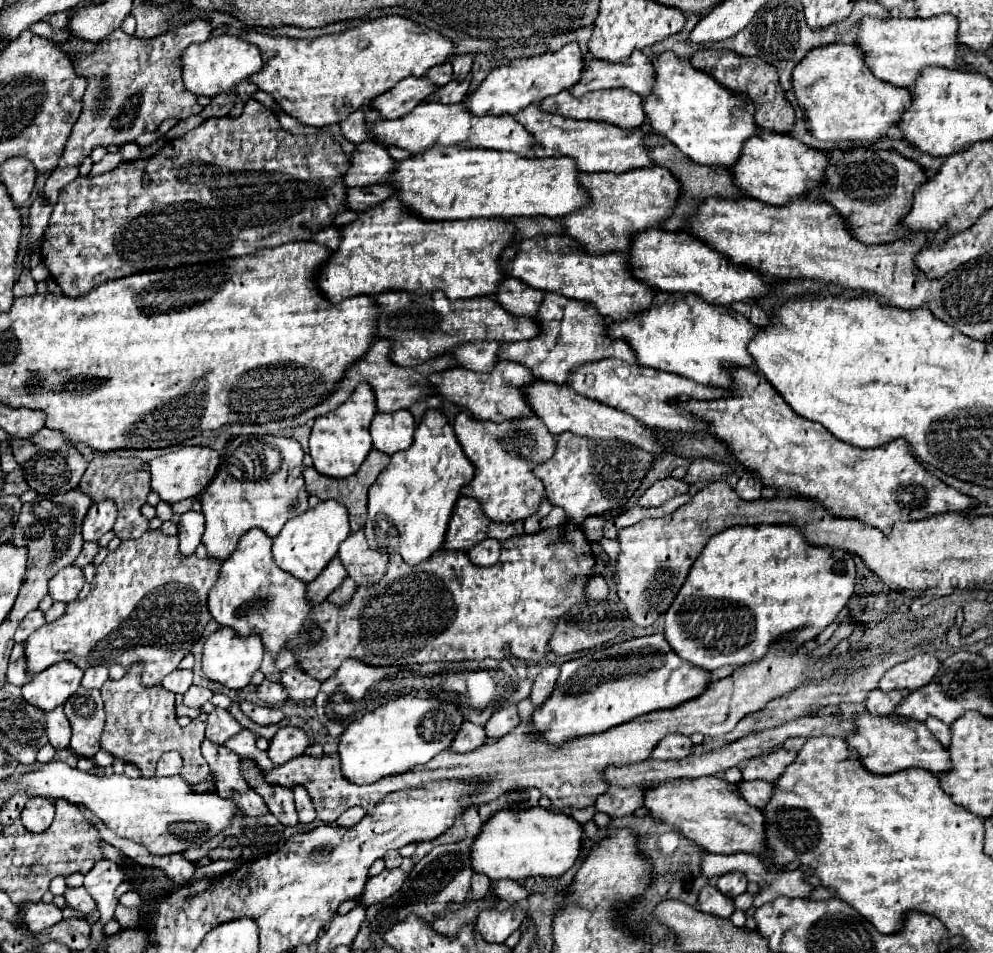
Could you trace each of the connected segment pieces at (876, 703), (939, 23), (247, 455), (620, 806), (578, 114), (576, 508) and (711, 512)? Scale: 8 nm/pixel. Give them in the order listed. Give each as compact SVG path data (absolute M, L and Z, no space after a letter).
M874 689L874 691L870 691L870 695L866 699L866 709L874 715L892 715L906 695L908 695L906 689L890 691L890 693L882 693L880 689Z
M938 15L932 19L862 19L858 47L866 53L866 63L878 79L896 87L912 89L926 67L944 67L966 71L970 65L958 63L958 19L954 15Z
M236 437L224 447L220 457L220 469L214 481L204 489L200 503L206 517L202 541L210 557L224 561L236 551L240 537L254 527L266 531L268 537L274 539L288 519L308 509L308 493L302 479L304 451L292 437Z
M610 787L596 799L596 811L606 813L610 817L632 815L638 807L642 807L642 787Z
M564 89L562 93L558 93L552 101L546 101L540 105L542 111L556 111L564 117L570 119L592 119L592 121L604 121L604 123L612 123L618 125L622 129L636 129L646 121L644 109L642 109L642 97L628 93L628 89L608 89L608 91L594 91L582 99L576 99L568 89Z
M562 433L556 437L554 455L548 461L536 465L534 473L538 479L542 479L546 497L552 505L562 507L570 519L584 519L622 507L638 489L652 465L652 459L654 455L622 441L594 443L574 433Z
M714 481L674 513L660 519L642 519L632 527L622 529L618 533L620 557L616 579L618 597L624 601L630 619L640 627L652 625L658 615L670 607L670 601L676 597L692 563L696 561L696 555L700 555L708 539L728 527L740 525L742 515L746 515L746 525L762 523L762 507L758 505L762 505L762 501L740 501L726 481Z

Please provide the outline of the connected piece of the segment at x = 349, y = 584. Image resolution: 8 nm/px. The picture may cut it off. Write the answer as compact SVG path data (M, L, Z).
M346 577L346 579L342 581L342 585L336 587L336 589L328 595L326 601L334 603L334 605L346 605L346 603L352 599L354 591L356 591L356 583L354 583L350 577Z

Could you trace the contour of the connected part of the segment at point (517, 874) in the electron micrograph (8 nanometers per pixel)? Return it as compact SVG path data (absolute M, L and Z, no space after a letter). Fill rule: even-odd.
M542 807L512 813L502 811L482 825L482 833L474 841L474 871L484 873L492 881L528 877L562 877L578 859L582 849L584 827L570 815L552 813Z

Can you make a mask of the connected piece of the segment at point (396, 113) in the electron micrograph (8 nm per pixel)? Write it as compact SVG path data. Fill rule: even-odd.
M408 77L402 79L394 89L378 95L366 111L378 113L382 119L396 119L408 115L420 101L424 101L430 93L434 93L434 85L424 77Z

